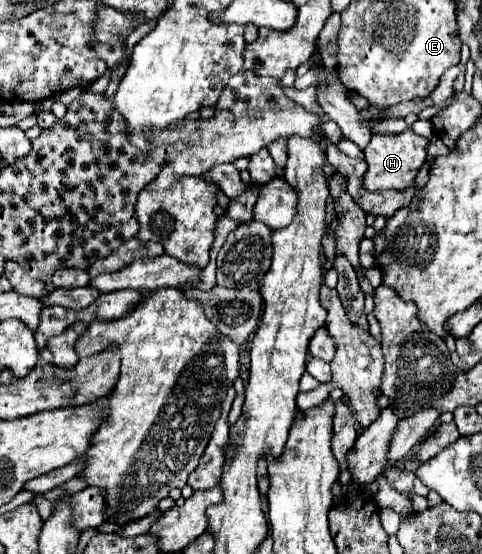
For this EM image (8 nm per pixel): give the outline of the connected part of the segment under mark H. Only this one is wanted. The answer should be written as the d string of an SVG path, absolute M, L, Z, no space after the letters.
M404 130L396 136L384 136L384 134L372 136L370 144L364 150L366 164L368 164L368 172L362 180L364 190L368 190L368 192L378 192L378 190L388 190L388 188L406 190L406 188L414 186L414 178L416 178L420 166L428 160L426 148L428 148L428 140L414 134L414 130Z

